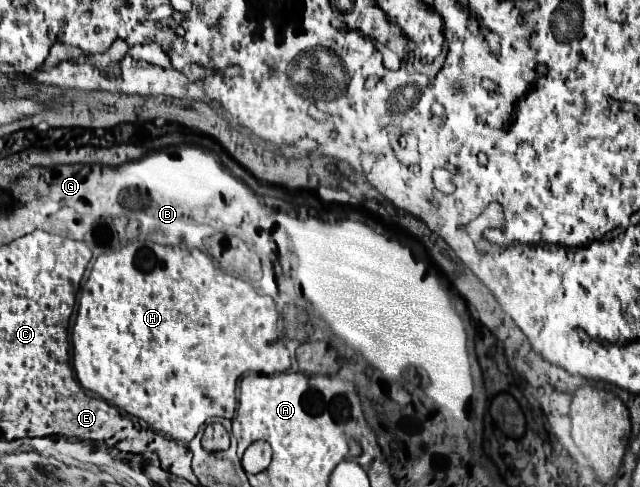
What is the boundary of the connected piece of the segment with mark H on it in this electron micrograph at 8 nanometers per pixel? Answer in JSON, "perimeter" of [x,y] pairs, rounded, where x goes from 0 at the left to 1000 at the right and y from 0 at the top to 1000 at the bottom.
{"perimeter":[[[209,493],[203,501],[197,501],[194,509],[172,517],[172,522],[159,522],[150,530],[147,550],[141,559],[141,571],[131,583],[128,608],[125,608],[125,624],[122,624],[122,645],[119,645],[119,665],[113,674],[113,710],[116,710],[116,760],[119,772],[128,789],[128,797],[153,809],[156,817],[163,817],[166,825],[178,830],[181,838],[188,838],[191,846],[197,846],[200,854],[219,858],[225,862],[234,879],[241,879],[244,887],[253,887],[272,903],[291,903],[297,908],[313,875],[331,858],[331,854],[347,854],[350,858],[363,858],[366,854],[366,834],[369,834],[369,784],[378,768],[384,764],[400,764],[400,768],[431,768],[431,764],[444,764],[453,760],[456,743],[453,743],[453,723],[447,719],[444,706],[431,706],[434,702],[434,637],[431,637],[431,620],[422,608],[406,608],[397,600],[394,583],[388,583],[378,571],[369,571],[363,563],[347,559],[331,530],[309,513],[288,513],[278,505],[253,505],[244,497],[225,497],[225,493]]]}

